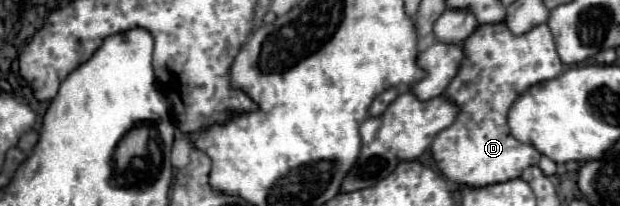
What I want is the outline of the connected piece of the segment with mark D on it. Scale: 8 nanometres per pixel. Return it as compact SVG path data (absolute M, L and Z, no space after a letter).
M499 23L479 25L475 33L463 41L463 55L459 73L445 91L459 113L453 125L435 135L431 145L433 159L439 171L459 185L485 187L517 179L523 169L537 165L541 153L511 135L507 111L531 85L553 79L563 71L551 29L543 23L521 37L499 37Z

